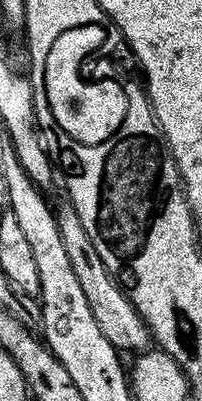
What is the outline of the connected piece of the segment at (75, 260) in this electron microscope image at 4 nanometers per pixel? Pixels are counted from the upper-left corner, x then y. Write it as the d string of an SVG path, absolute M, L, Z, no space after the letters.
M61 198L55 204L55 215L67 258L75 269L75 278L79 278L79 286L83 286L83 294L87 298L87 306L91 306L91 314L95 314L95 322L99 322L99 330L103 330L107 342L111 342L122 353L140 354L146 351L151 344L149 328L125 296L121 285L113 279L107 266L103 266L103 258L99 258L99 250L95 250L91 238L87 238L87 230L83 230L83 222L79 222L79 214L73 203L68 198Z

